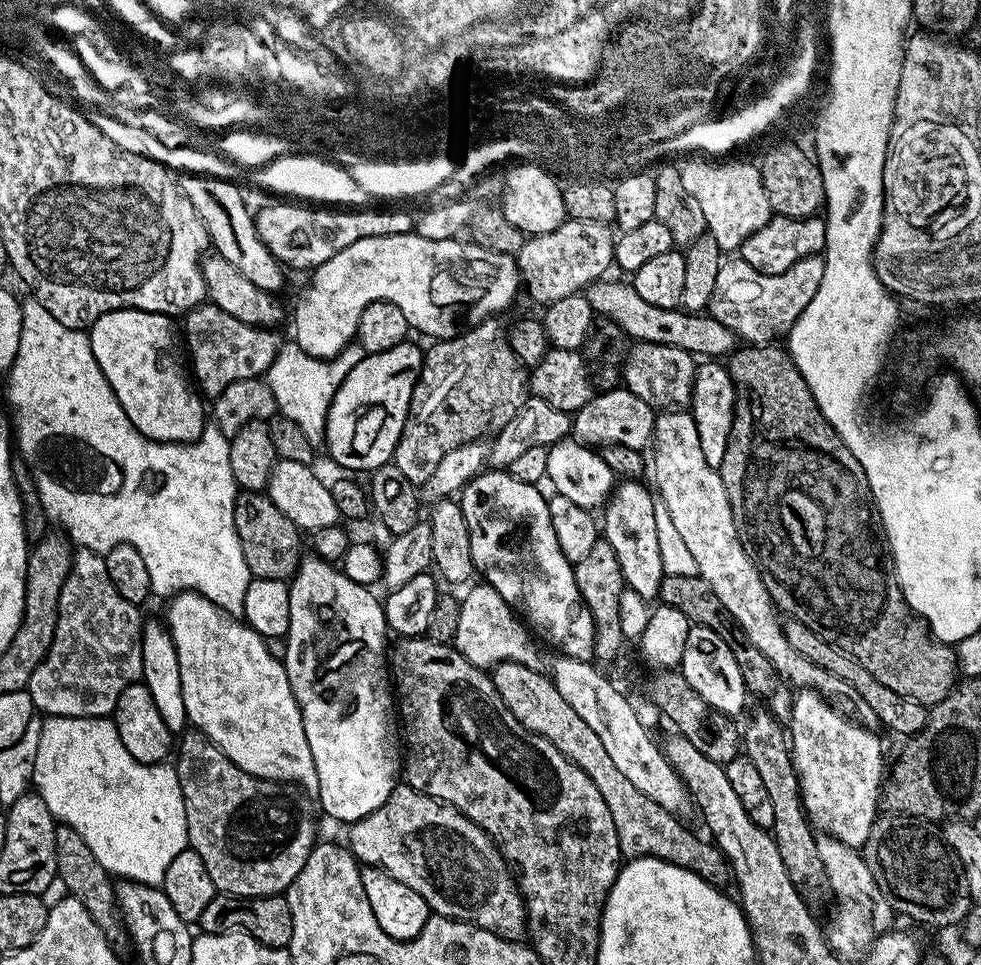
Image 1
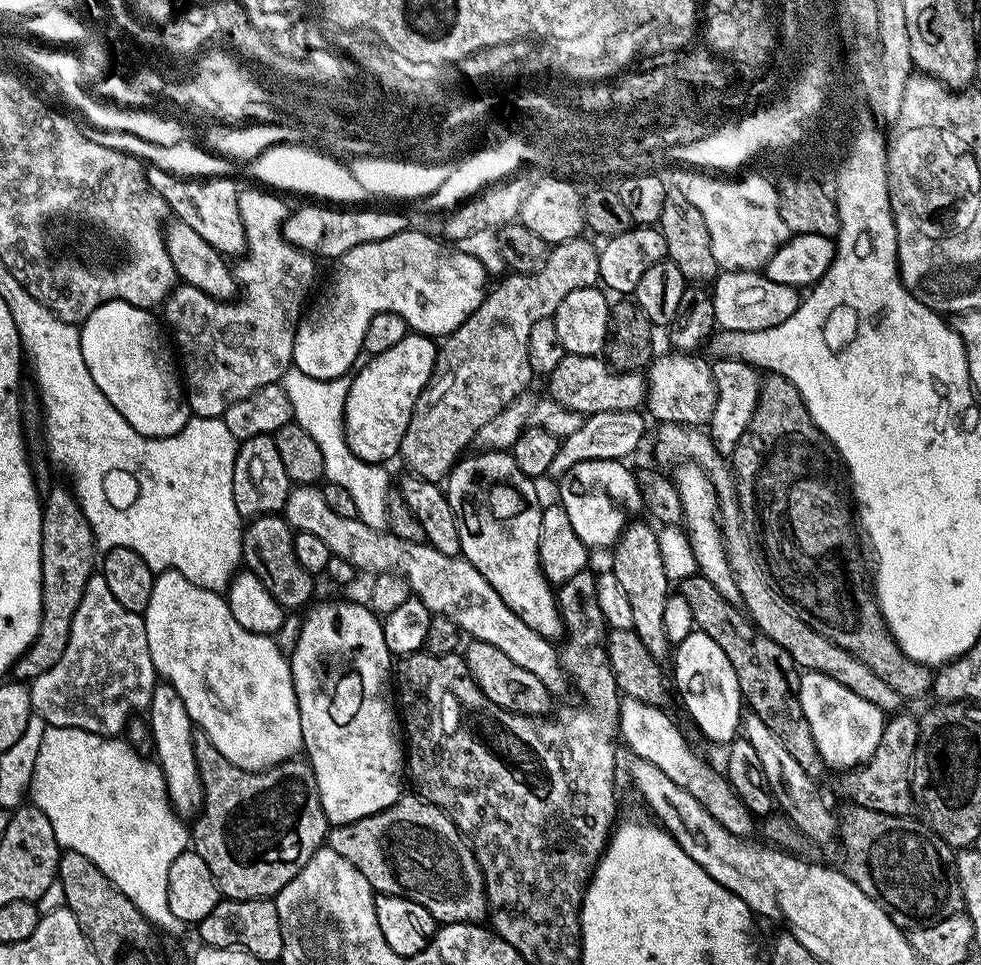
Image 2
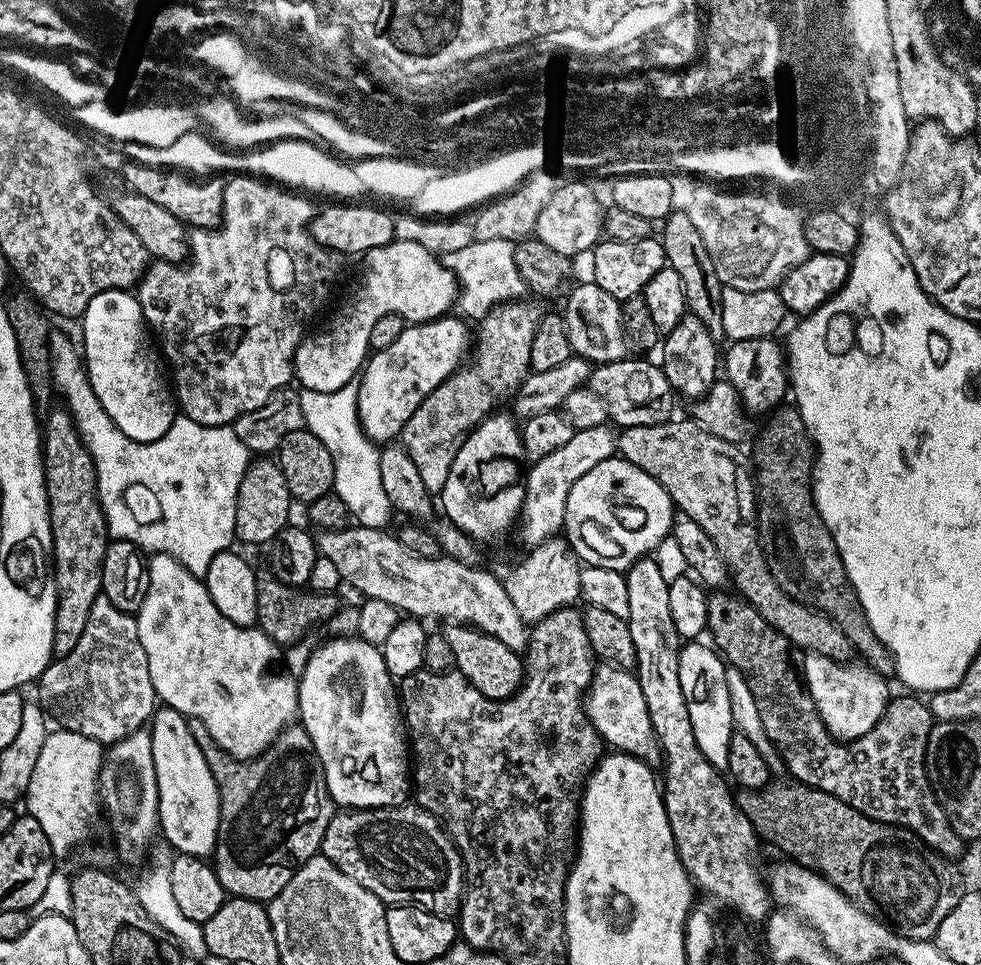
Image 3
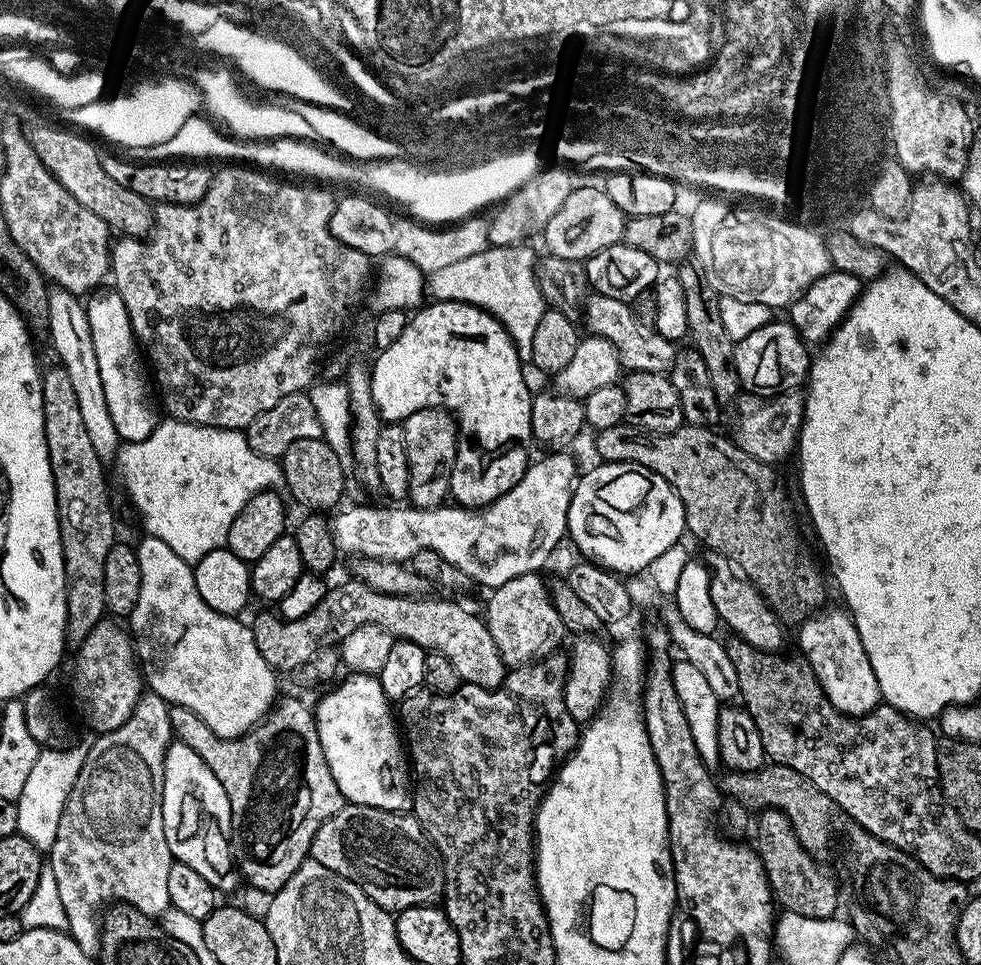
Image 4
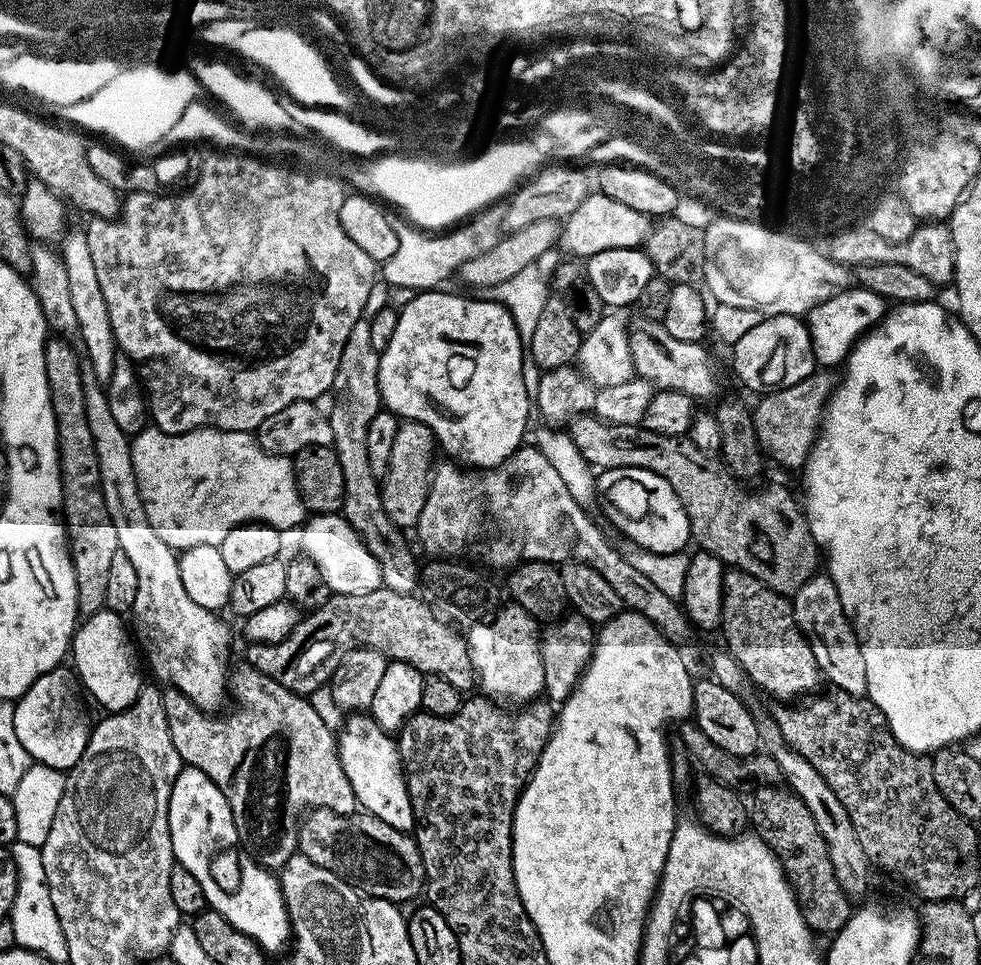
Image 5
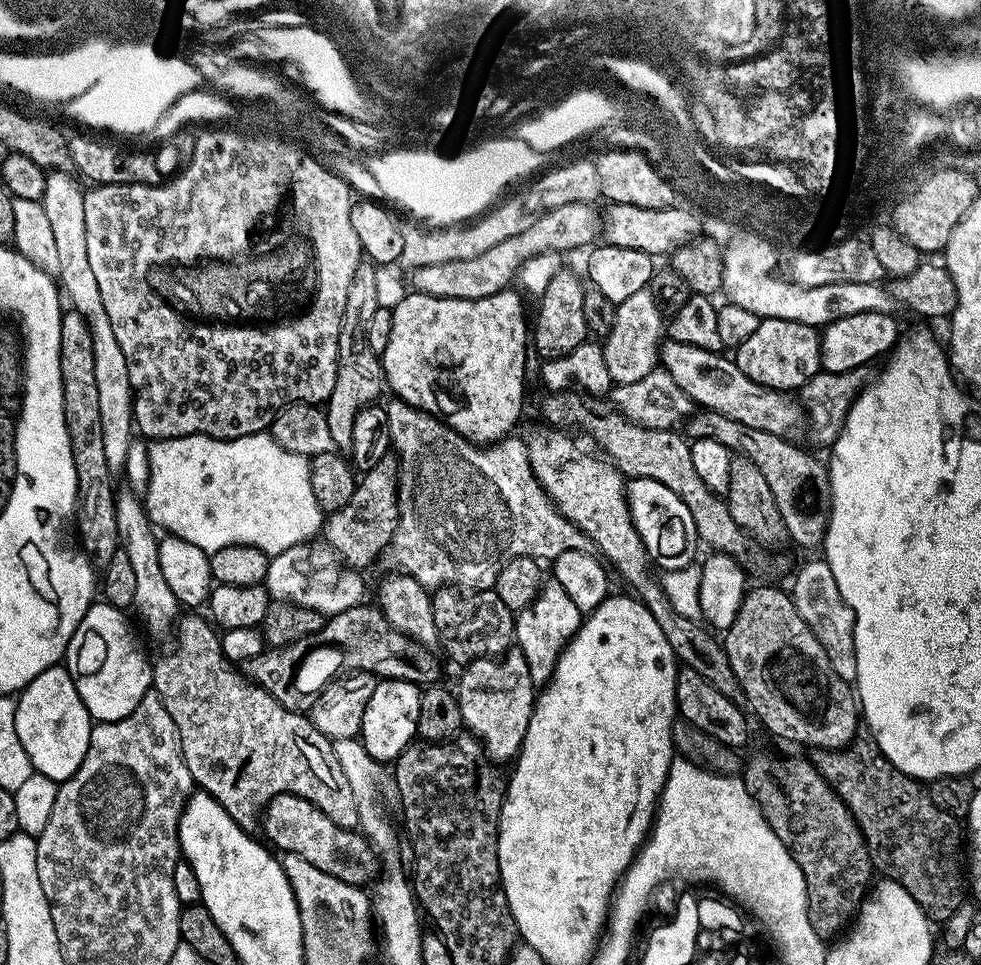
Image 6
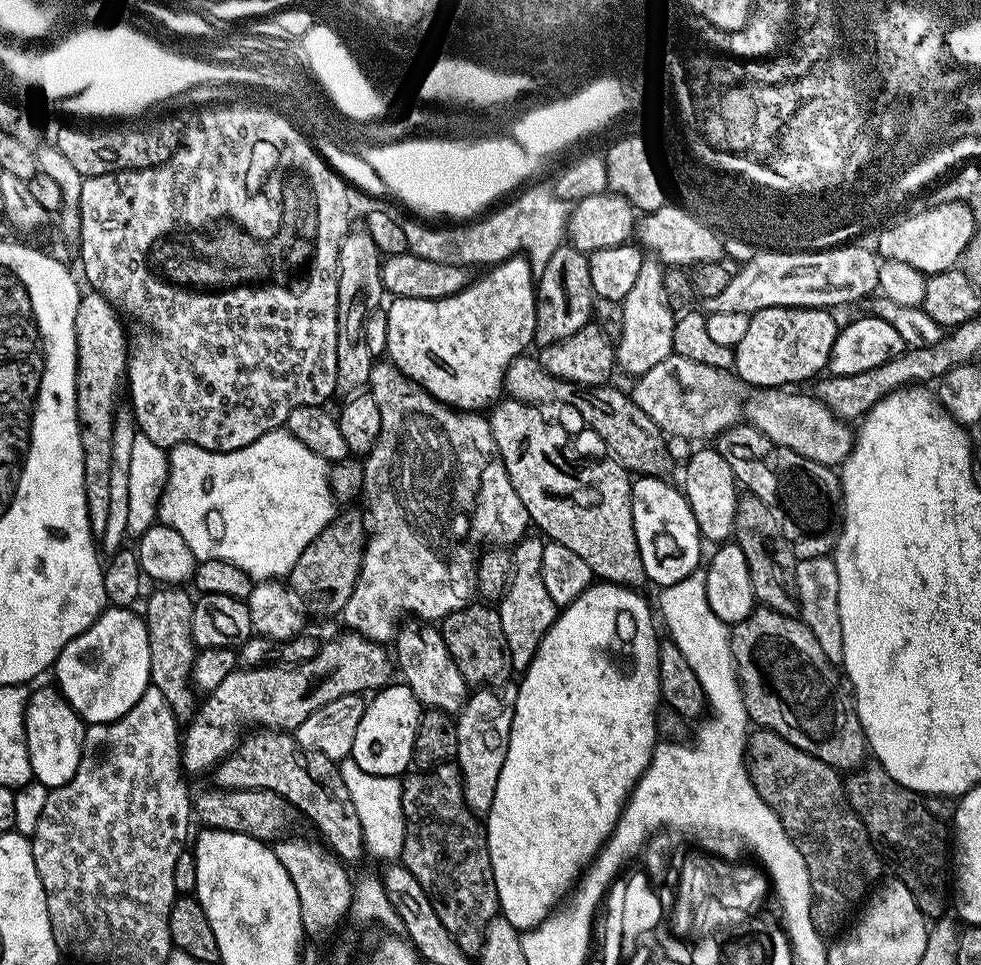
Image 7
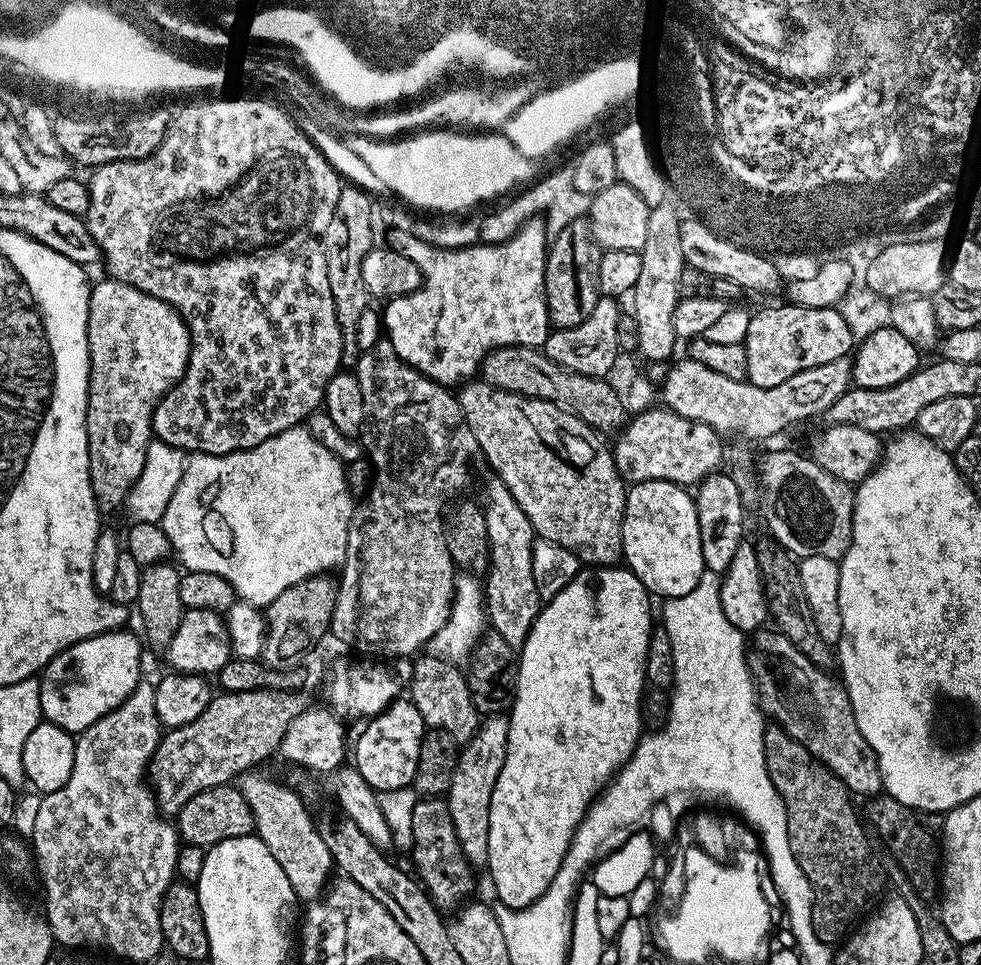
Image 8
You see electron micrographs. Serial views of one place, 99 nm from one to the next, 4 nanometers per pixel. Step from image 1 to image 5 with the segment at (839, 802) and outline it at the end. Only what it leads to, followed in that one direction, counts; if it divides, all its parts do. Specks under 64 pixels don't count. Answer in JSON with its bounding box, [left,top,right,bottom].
[790,574,864,694]

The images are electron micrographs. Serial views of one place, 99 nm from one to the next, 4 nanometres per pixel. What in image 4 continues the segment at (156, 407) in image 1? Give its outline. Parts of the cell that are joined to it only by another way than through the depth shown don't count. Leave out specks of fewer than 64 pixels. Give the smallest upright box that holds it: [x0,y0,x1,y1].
[86,290,158,444]

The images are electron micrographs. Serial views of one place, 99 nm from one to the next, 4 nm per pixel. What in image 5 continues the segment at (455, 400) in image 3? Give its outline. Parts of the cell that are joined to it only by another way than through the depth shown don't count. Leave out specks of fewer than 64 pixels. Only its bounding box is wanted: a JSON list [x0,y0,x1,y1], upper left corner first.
[380,422,438,530]

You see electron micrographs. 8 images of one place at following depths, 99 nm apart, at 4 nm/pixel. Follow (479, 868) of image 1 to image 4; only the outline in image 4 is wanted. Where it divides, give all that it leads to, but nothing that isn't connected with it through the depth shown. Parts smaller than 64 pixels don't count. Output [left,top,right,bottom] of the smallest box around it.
[310,803,444,914]

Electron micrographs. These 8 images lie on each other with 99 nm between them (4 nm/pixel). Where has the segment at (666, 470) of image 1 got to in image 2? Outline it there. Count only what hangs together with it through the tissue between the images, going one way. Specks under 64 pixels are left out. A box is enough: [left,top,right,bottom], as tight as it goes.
[674,463,740,603]

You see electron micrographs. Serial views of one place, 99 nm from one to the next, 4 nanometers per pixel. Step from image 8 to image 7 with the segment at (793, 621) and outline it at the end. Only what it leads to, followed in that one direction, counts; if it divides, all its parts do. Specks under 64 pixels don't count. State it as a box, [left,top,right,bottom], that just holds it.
[734,494,800,616]

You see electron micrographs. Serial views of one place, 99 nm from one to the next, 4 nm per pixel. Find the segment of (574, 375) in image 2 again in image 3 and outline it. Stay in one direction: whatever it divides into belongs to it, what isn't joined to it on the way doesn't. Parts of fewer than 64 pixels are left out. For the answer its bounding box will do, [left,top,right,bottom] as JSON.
[586,358,674,430]

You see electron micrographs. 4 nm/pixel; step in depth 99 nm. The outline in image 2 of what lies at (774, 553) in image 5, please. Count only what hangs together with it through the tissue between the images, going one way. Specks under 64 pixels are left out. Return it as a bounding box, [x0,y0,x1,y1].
[656,424,902,714]

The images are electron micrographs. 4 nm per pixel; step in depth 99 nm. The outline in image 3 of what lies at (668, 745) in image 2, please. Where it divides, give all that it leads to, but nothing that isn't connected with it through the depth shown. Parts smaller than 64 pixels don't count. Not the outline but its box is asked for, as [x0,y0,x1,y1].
[586,663,661,766]

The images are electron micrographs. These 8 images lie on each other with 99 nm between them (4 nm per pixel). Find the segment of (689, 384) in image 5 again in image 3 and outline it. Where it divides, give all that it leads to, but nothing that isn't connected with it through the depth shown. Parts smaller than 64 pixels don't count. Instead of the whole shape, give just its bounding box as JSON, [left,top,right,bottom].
[562,282,630,365]

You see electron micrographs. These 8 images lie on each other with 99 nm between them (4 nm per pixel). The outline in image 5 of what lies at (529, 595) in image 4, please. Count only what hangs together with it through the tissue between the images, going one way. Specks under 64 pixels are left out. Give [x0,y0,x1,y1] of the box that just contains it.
[468,603,545,704]

